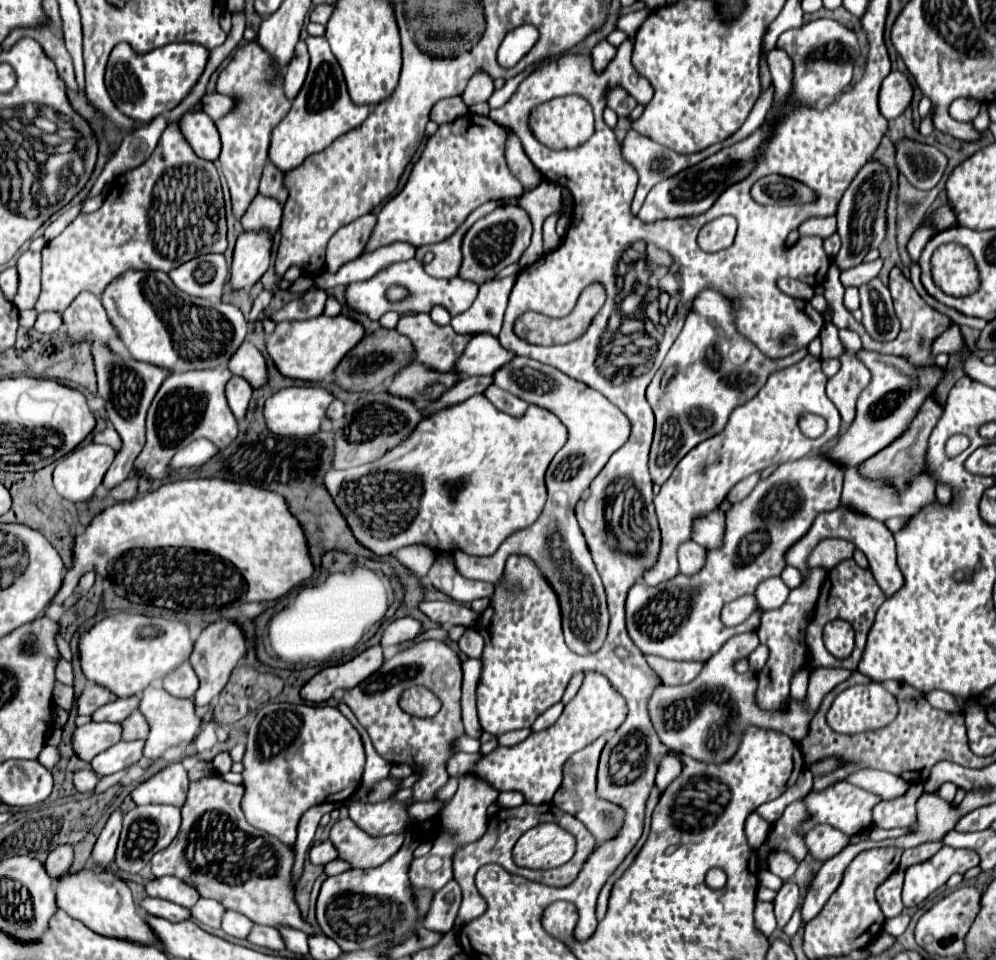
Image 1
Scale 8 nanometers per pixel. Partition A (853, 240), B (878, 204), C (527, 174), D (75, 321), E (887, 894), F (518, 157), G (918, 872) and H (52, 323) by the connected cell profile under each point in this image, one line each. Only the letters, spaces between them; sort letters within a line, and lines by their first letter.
A B
C F
D
E
G
H

